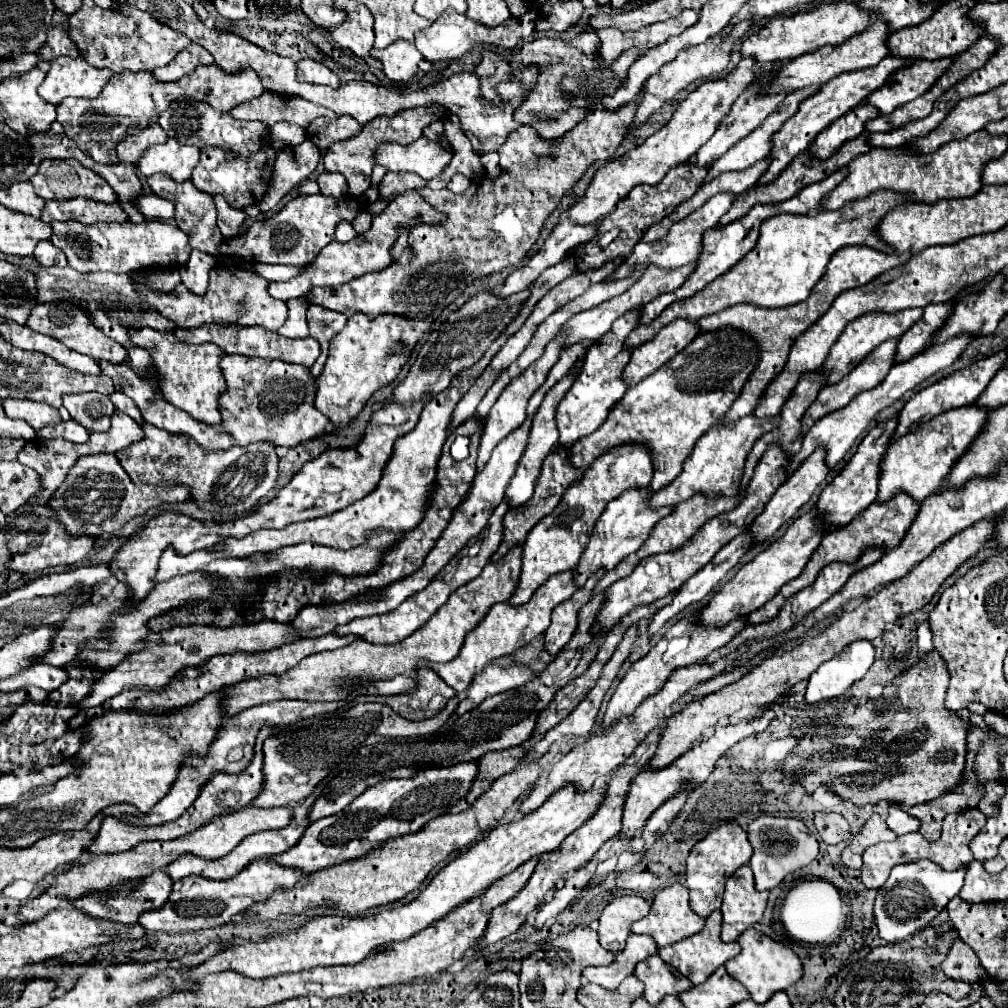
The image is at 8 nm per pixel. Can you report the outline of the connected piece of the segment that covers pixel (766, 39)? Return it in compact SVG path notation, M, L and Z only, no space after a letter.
M828 3L818 5L812 11L798 13L792 17L778 17L768 21L758 33L748 35L740 45L740 55L750 57L756 63L776 63L776 61L788 61L792 57L800 57L804 53L812 53L826 45L842 45L856 33L862 33L870 25L872 13L864 13L856 7L856 3Z

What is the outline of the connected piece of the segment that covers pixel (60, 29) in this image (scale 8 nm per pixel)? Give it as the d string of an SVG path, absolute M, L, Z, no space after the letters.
M54 11L54 19L52 19L52 27L50 27L46 45L40 49L42 61L52 61L54 57L60 57L60 55L78 57L78 47L70 39L66 21L68 21L68 15L64 15L62 11Z

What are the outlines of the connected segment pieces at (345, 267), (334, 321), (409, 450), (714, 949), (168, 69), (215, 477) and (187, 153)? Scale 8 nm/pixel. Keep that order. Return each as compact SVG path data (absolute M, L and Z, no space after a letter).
M414 189L404 193L404 195L398 195L382 213L374 215L372 219L372 227L354 237L352 241L348 243L338 243L338 241L332 241L330 245L326 245L318 255L316 259L306 265L300 275L288 279L288 281L270 281L268 283L268 293L272 293L272 297L280 299L280 301L288 301L288 299L294 299L294 297L302 297L308 289L312 287L336 287L336 285L344 285L360 275L366 275L366 273L372 273L372 271L382 271L386 269L392 259L390 259L390 247L392 247L392 241L396 239L396 227L402 223L408 225L412 217L420 215L424 223L440 223L444 221L444 215L442 213L436 213L422 197L420 193L416 193Z
M310 305L306 317L308 317L310 335L320 343L320 357L312 365L312 377L318 377L318 373L322 371L322 367L326 363L326 357L328 357L328 341L338 331L344 329L348 317L344 317L344 313L336 313L332 309L324 309L320 305Z
M480 361L478 365L464 369L462 373L458 373L452 379L452 385L444 393L440 393L440 397L436 397L436 401L430 401L428 405L424 405L416 427L396 441L392 457L388 459L388 465L384 467L378 485L374 487L374 491L370 491L360 501L356 501L356 503L352 503L352 505L344 507L342 511L336 511L328 517L318 517L318 519L312 519L312 521L288 525L284 529L258 529L258 531L248 533L242 539L224 537L218 543L218 545L224 547L220 551L200 549L200 551L194 551L194 553L188 553L188 555L180 555L180 553L176 553L174 547L168 547L168 549L164 549L164 553L160 557L154 583L170 581L176 575L188 575L188 573L192 573L192 571L196 571L196 569L200 569L200 567L216 561L216 559L230 559L230 557L246 559L246 557L252 557L254 553L270 553L274 549L298 545L298 543L304 543L304 541L334 547L334 549L352 549L352 547L364 545L380 529L386 529L386 531L392 531L392 533L404 533L404 531L412 529L412 525L416 525L416 521L420 521L420 517L424 515L424 501L428 501L428 493L432 491L432 485L436 481L436 461L438 461L438 457L442 453L442 445L448 437L446 425L450 421L450 415L452 415L456 403L460 401L460 397L478 379L484 365L486 365L486 361Z
M716 909L712 911L708 917L706 917L706 925L704 927L710 927L710 929L704 929L700 933L694 933L690 937L686 937L684 941L678 941L678 943L672 943L668 947L662 947L658 951L658 955L668 963L672 965L674 969L678 969L684 977L688 977L694 985L700 985L702 981L706 981L716 967L724 965L728 959L736 957L740 953L740 945L738 943L724 943L720 939L720 923L722 923L722 913Z
M192 43L188 49L180 51L180 53L170 61L170 65L154 69L152 75L154 75L156 81L162 81L162 83L178 81L178 79L190 75L196 67L200 67L200 65L206 65L206 67L208 67L208 65L212 65L212 63L214 63L214 61L212 61L212 55L210 55L208 51L204 51L204 49L200 49L200 45Z
M142 423L144 439L132 443L126 451L118 453L120 465L126 469L136 485L142 483L186 483L192 487L192 499L206 511L224 519L244 517L252 507L276 485L278 455L276 445L270 441L250 443L246 447L232 445L230 449L208 451L196 445L186 435L172 435L152 423Z
M168 139L164 145L148 147L136 167L144 177L152 177L154 173L162 171L176 181L186 181L198 163L198 155L200 149L192 145L178 145L176 139Z

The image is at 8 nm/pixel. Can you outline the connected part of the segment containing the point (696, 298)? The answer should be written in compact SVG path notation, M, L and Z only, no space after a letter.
M874 193L872 197L860 199L860 201L850 201L842 209L836 211L820 211L816 215L774 215L772 219L766 219L760 225L760 239L756 247L740 259L736 267L732 267L728 273L706 285L702 291L696 295L674 301L668 305L652 325L646 327L636 327L624 341L624 349L632 351L634 347L650 341L656 337L656 333L666 327L670 321L676 319L688 319L688 321L698 321L700 317L720 313L728 307L748 303L754 307L764 307L764 309L778 309L778 307L788 307L796 305L804 299L810 297L814 285L820 281L820 277L826 271L826 265L834 251L846 245L866 245L872 249L878 249L882 253L892 253L892 247L882 243L874 229L880 223L880 219L894 209L898 203L902 203L904 197L898 193Z

